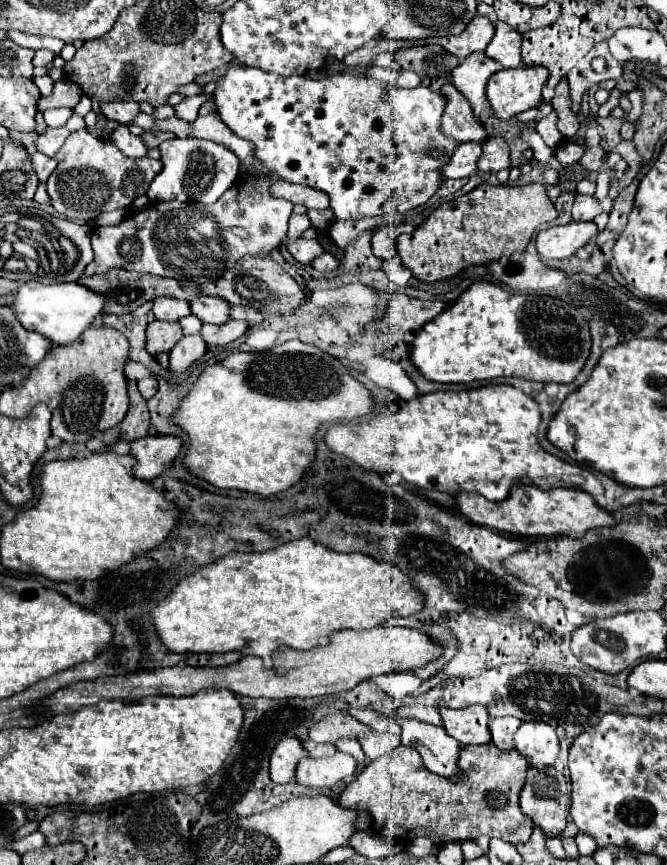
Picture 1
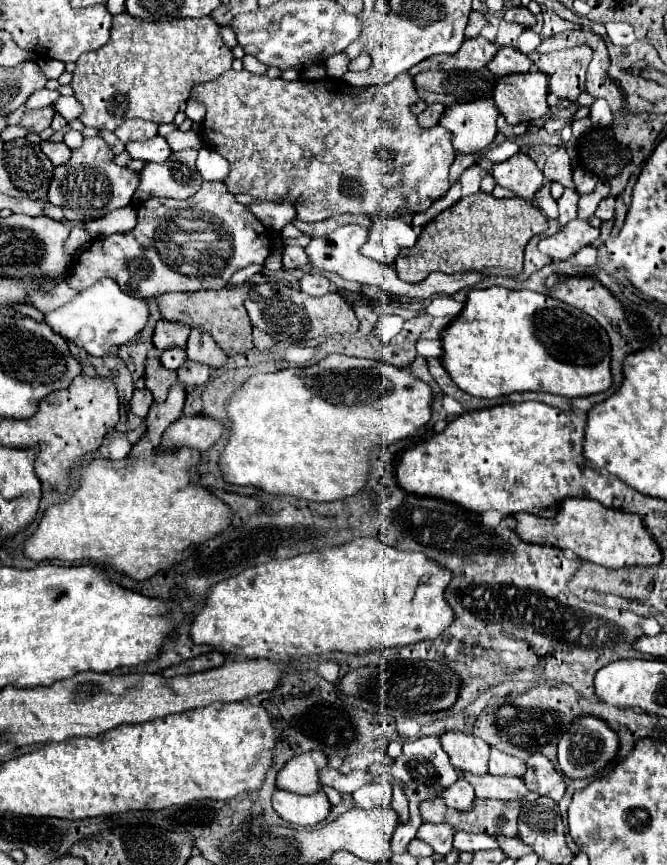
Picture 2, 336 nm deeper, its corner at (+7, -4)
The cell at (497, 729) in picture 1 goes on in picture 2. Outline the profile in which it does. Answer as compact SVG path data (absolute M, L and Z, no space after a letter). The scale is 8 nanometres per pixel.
M492 749L490 753L490 771L492 775L512 775L512 777L522 777L526 771L524 761L516 759L516 757L508 757L506 753L500 753L496 749Z

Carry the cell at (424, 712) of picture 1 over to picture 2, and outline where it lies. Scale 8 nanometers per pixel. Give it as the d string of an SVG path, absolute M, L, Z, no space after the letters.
M420 737L416 741L404 743L402 755L390 765L390 775L404 783L404 793L410 803L410 821L414 821L416 825L422 823L418 805L422 801L430 799L434 791L440 791L440 789L456 783L456 779L458 779L456 769L452 769L452 765L448 765L448 755L444 753L438 737Z

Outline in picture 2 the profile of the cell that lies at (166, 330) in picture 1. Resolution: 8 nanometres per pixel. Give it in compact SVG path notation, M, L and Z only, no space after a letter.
M148 359L146 365L146 389L154 395L154 403L162 403L172 385L176 385L176 373L164 369L158 359Z

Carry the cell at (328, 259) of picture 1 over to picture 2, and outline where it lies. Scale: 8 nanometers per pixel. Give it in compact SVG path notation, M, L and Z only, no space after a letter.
M308 273L300 279L300 291L302 293L308 293L312 297L322 297L330 291L330 281L322 275L316 275L316 273Z

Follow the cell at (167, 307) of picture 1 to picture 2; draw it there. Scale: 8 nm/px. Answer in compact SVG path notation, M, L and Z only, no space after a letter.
M158 321L154 331L154 347L156 349L172 349L172 347L186 347L190 329L182 325L172 325L170 321Z

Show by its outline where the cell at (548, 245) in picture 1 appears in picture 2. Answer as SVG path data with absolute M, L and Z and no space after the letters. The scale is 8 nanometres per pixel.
M574 219L568 225L564 225L556 235L542 239L538 243L538 249L548 257L552 257L554 261L564 261L572 257L576 251L580 251L582 247L594 243L598 235L600 235L600 229L592 227L588 221Z

